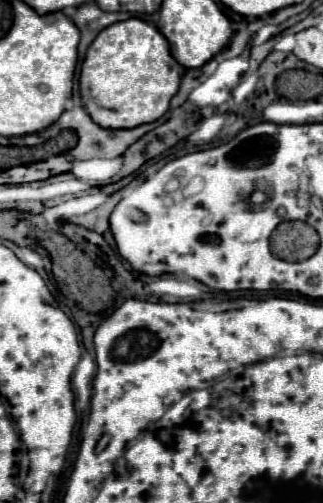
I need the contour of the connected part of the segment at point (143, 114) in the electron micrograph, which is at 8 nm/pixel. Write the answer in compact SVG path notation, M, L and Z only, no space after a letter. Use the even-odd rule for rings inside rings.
M128 18L104 28L90 44L80 72L82 104L90 118L102 128L136 128L140 124L156 122L170 108L170 98L178 92L182 72L184 68L172 58L170 46L158 28L146 24L140 18Z

